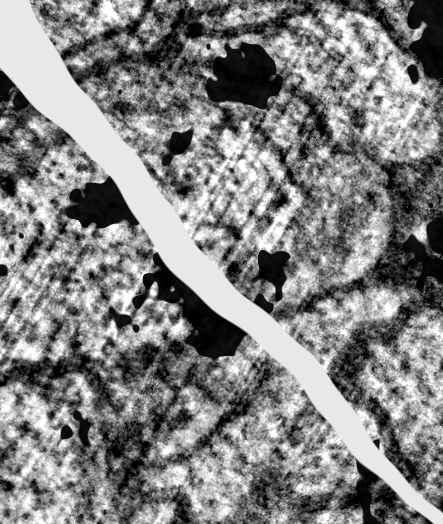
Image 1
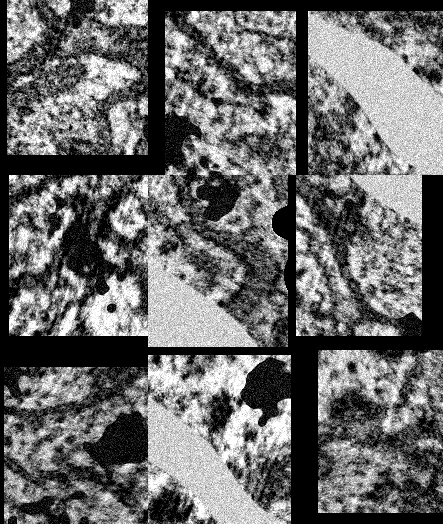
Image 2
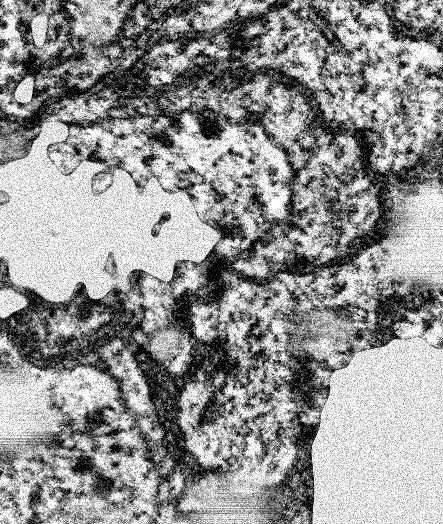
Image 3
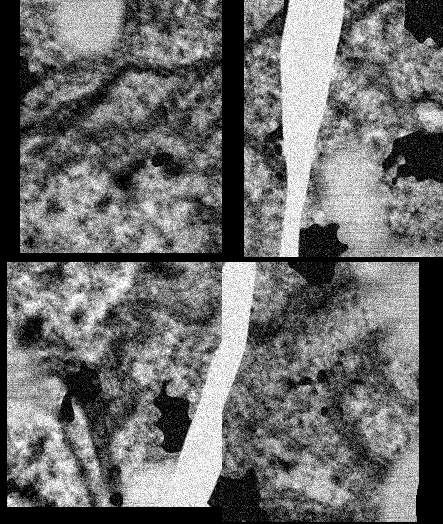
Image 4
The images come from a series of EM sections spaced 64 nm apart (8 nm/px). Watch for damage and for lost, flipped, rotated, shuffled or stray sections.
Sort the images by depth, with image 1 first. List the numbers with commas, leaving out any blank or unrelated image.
1, 3, 4, 2

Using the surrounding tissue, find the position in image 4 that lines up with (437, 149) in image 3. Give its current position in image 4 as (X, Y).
(434, 207)

